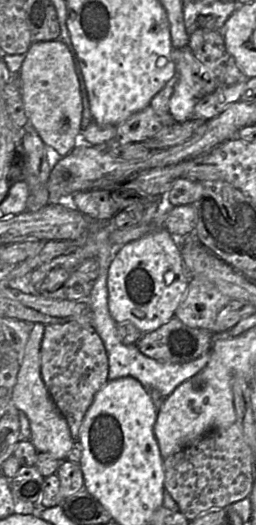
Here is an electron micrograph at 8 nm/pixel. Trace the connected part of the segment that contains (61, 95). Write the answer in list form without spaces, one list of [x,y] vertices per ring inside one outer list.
[[[60,39],[32,43],[19,72],[22,101],[32,127],[57,159],[67,156],[82,136],[83,103],[74,59]]]

